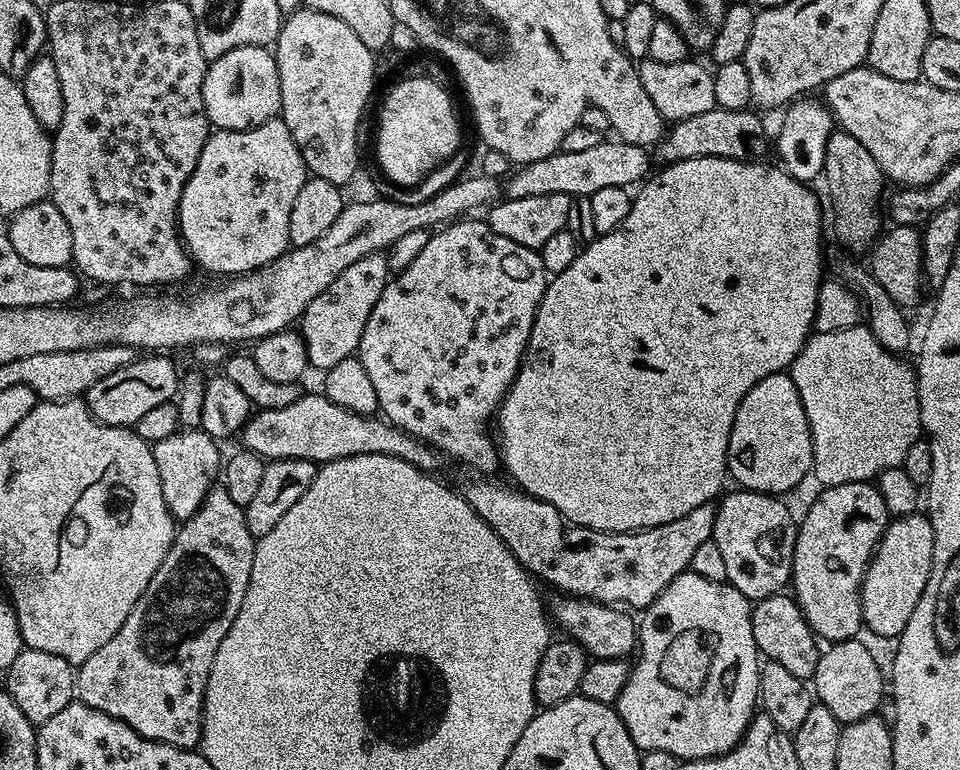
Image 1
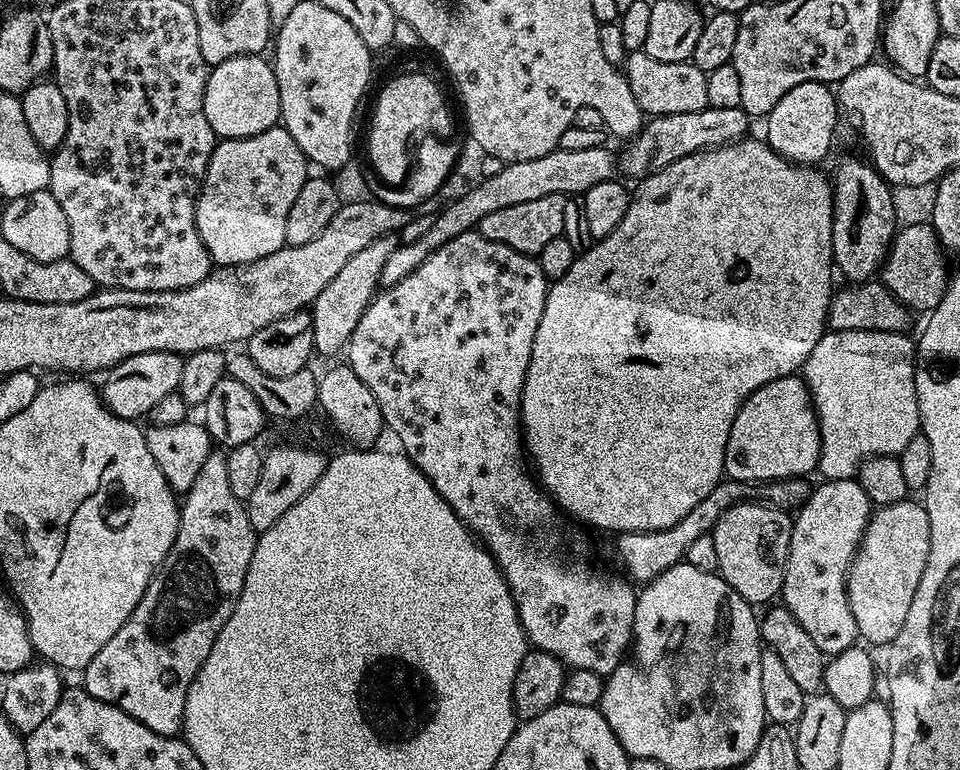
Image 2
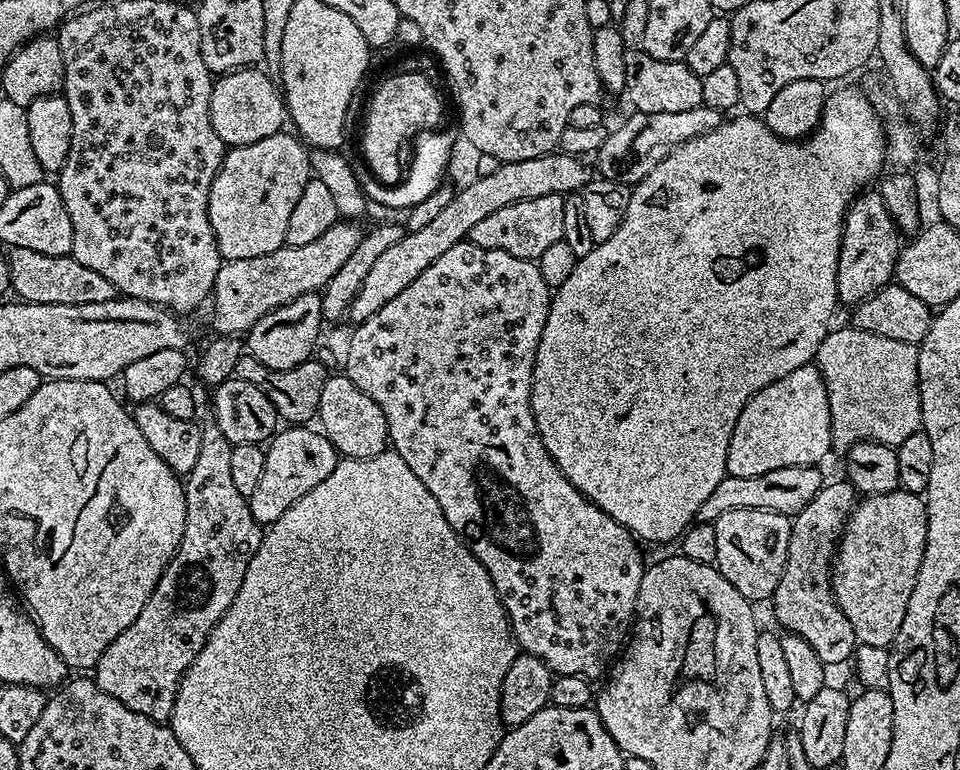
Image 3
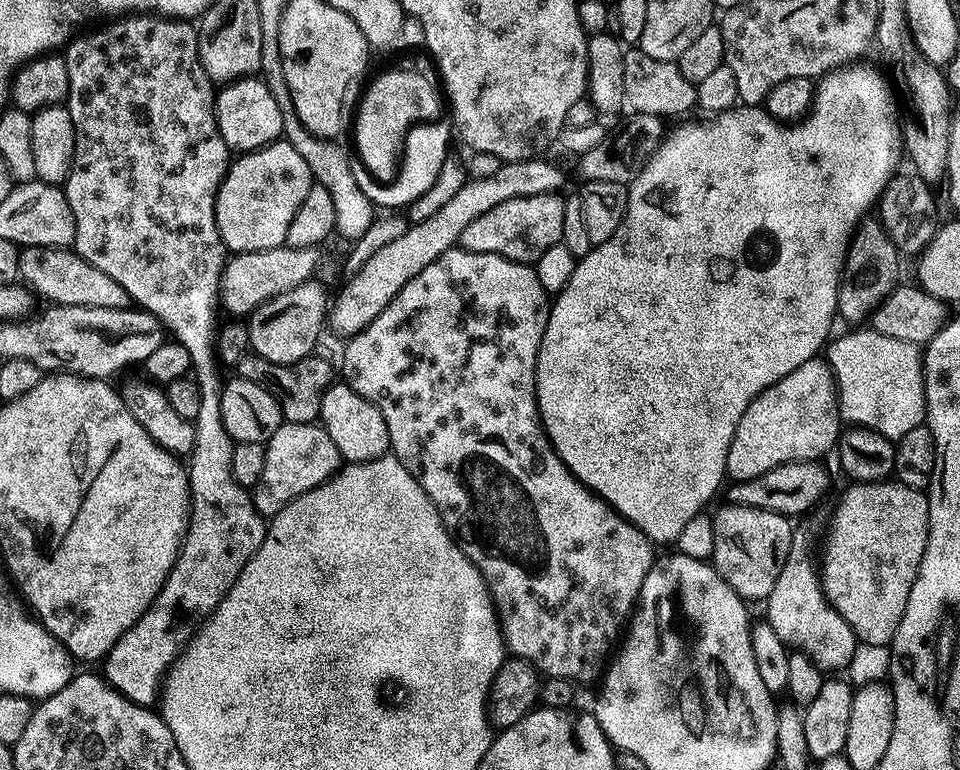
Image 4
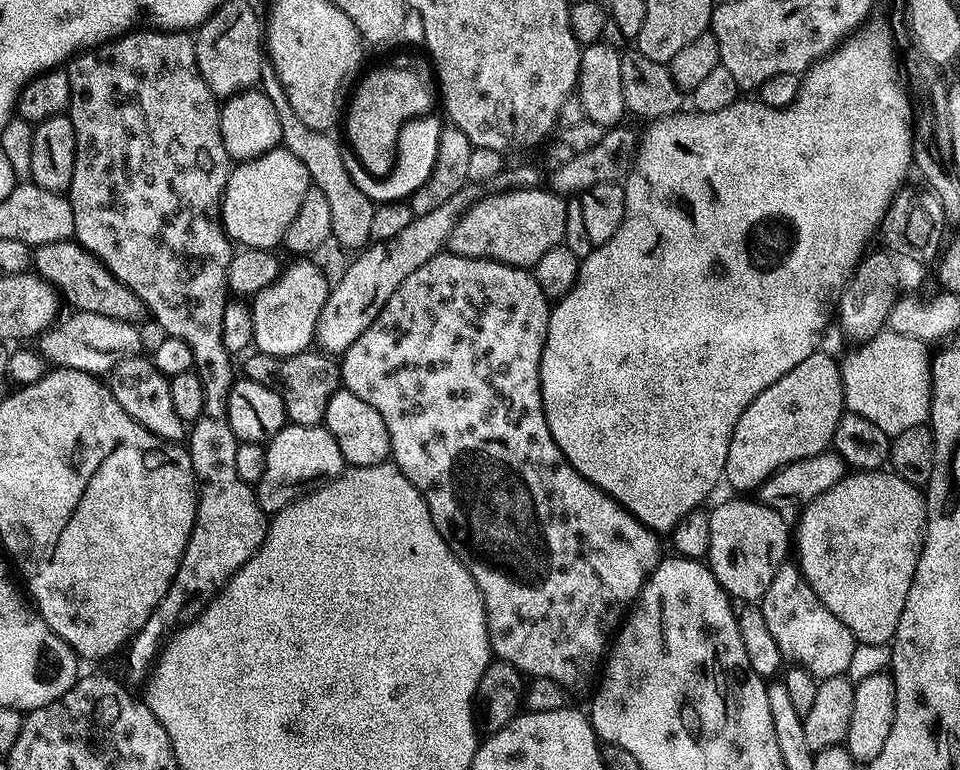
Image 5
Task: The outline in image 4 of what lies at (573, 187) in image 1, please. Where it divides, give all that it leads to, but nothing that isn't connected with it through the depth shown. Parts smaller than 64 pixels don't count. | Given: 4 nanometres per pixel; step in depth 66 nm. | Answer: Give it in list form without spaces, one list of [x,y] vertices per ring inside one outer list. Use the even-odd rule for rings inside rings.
[[[533,158],[501,163],[498,171],[490,174],[490,178],[468,178],[446,206],[442,206],[425,221],[409,223],[406,234],[401,234],[395,242],[389,242],[387,246],[382,246],[382,250],[370,254],[367,262],[347,277],[344,289],[337,296],[335,293],[331,301],[326,317],[327,327],[333,328],[343,338],[357,336],[370,322],[374,322],[374,318],[378,318],[378,314],[382,314],[382,310],[386,310],[394,294],[398,294],[398,290],[402,290],[402,286],[406,286],[406,282],[410,282],[414,274],[426,270],[430,262],[446,254],[446,250],[459,245],[462,230],[474,218],[510,198],[537,196],[547,192],[559,193],[564,170],[561,165],[552,163],[547,158]]]

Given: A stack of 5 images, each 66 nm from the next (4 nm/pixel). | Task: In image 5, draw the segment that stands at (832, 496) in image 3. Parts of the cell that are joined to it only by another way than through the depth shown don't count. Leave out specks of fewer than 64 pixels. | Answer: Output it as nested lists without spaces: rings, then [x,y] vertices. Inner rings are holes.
[[[785,562],[780,565],[778,574],[774,574],[774,582],[770,582],[766,594],[760,597],[758,603],[762,610],[762,618],[766,618],[766,626],[770,629],[770,634],[774,634],[774,642],[778,642],[780,655],[789,665],[804,668],[815,676],[817,681],[831,676],[843,676],[847,673],[850,658],[853,657],[858,642],[854,634],[850,634],[850,630],[846,630],[846,626],[842,626],[842,622],[838,622],[838,618],[834,618],[834,614],[830,614],[826,606],[822,606],[818,594],[814,594],[811,586],[804,581],[799,567],[791,563]]]

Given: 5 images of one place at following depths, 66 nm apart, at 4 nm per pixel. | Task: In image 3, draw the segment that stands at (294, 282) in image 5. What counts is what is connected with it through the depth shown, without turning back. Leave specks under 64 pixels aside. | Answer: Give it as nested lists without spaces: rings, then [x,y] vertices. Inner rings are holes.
[[[315,291],[306,292],[270,310],[246,333],[247,355],[258,358],[262,366],[270,370],[290,370],[313,355],[312,347],[320,336],[320,324],[324,320],[324,311],[320,296]]]

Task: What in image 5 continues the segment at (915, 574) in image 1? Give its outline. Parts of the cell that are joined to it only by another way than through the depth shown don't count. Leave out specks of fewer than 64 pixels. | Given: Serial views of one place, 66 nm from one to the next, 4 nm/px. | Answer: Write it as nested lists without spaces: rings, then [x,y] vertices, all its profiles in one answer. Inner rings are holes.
[[[856,470],[851,474],[845,474],[838,483],[830,486],[830,490],[826,490],[824,494],[818,494],[810,503],[803,505],[799,509],[798,515],[800,515],[800,521],[794,524],[794,556],[796,552],[797,558],[795,557],[795,559],[798,561],[804,581],[811,586],[814,594],[818,594],[822,606],[826,606],[826,610],[830,610],[830,614],[834,614],[834,618],[838,618],[838,622],[842,622],[842,626],[846,626],[846,630],[850,630],[850,634],[854,634],[857,642],[861,644],[889,643],[898,630],[898,618],[902,618],[902,610],[906,606],[906,598],[910,594],[910,586],[914,582],[916,567],[920,561],[920,552],[924,548],[924,534],[928,523],[925,493],[917,485],[898,478],[891,470],[874,472]]]

